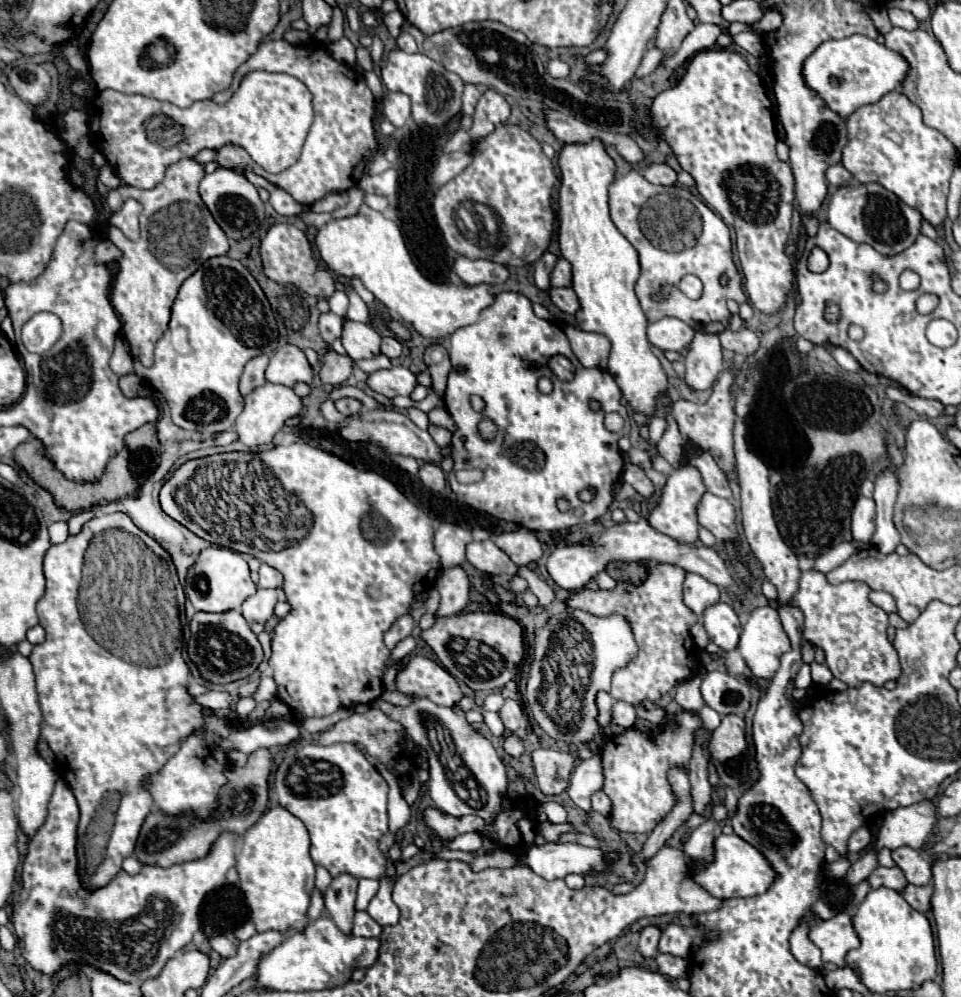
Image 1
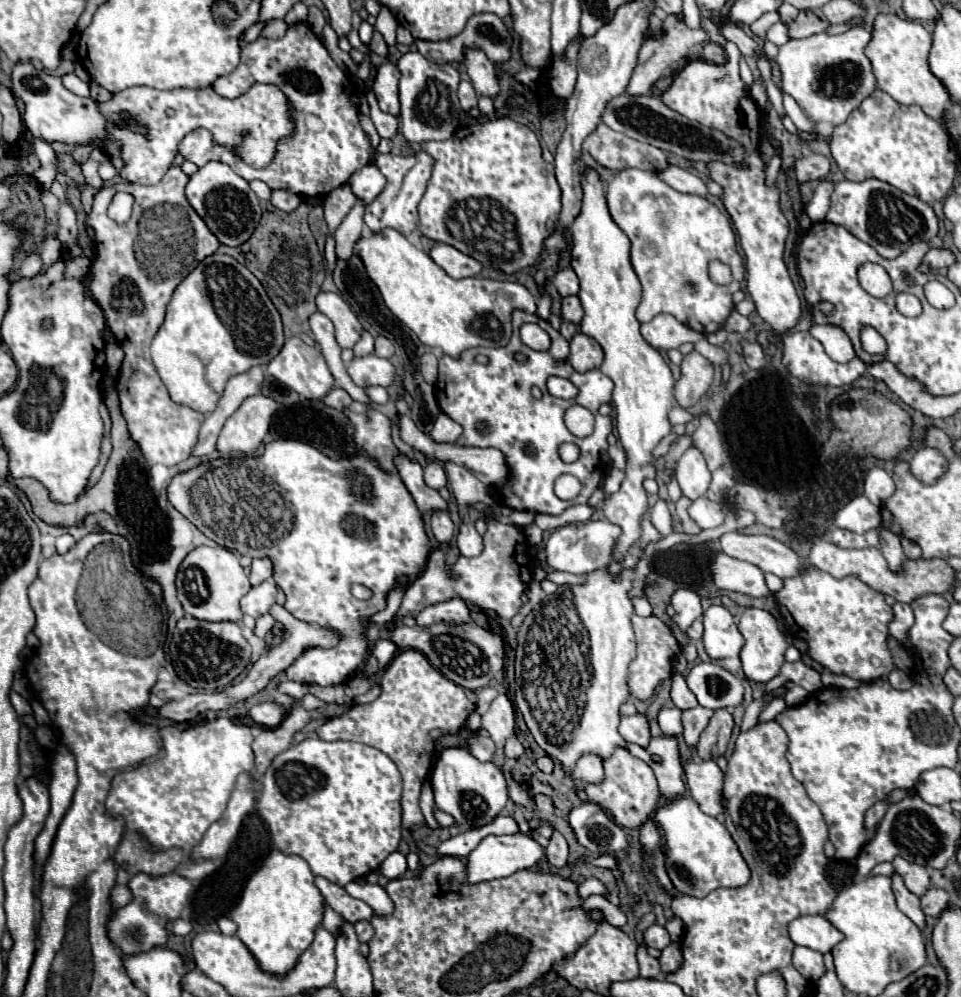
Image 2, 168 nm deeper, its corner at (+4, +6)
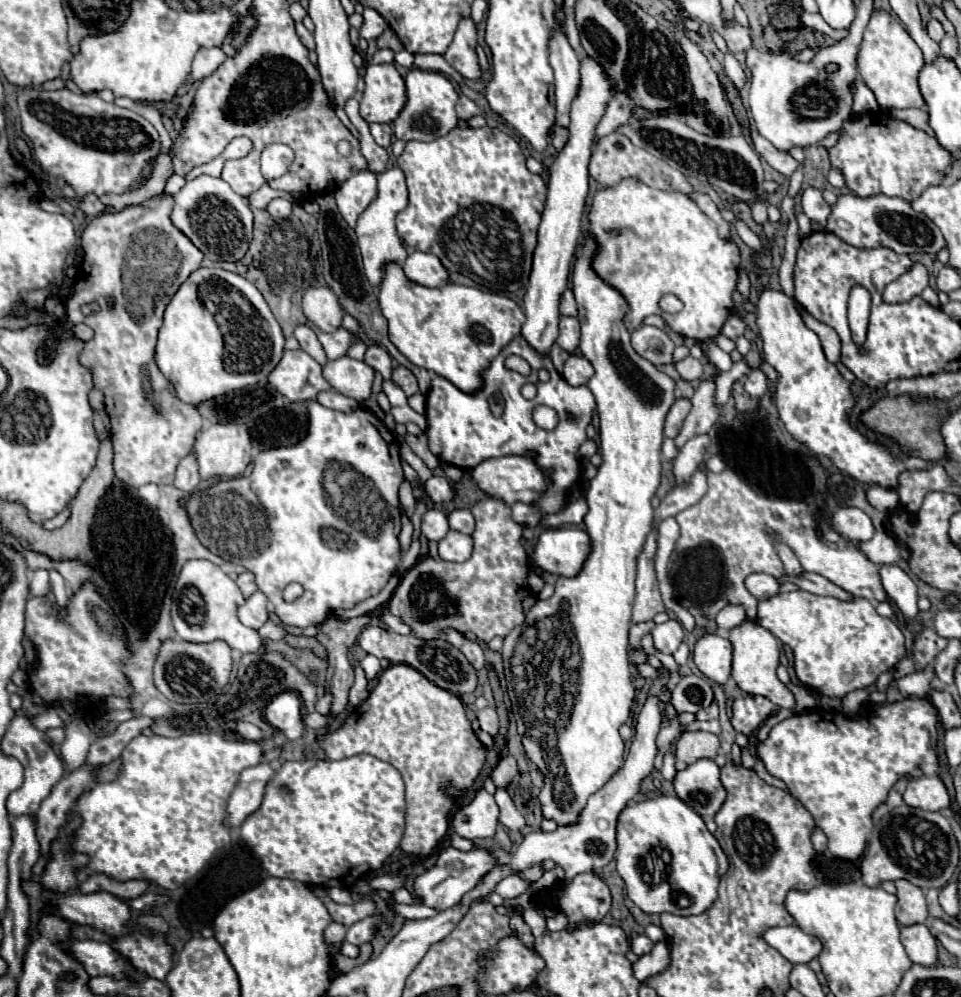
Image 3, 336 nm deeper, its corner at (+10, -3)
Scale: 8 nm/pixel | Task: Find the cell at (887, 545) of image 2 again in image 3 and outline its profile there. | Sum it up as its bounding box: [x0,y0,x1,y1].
[881,564,919,618]

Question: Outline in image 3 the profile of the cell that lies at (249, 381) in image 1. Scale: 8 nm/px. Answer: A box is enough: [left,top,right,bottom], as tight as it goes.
[175,452,201,492]

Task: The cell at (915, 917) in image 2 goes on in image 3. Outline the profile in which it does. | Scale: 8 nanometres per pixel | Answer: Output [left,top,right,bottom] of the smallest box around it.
[901,924,937,966]

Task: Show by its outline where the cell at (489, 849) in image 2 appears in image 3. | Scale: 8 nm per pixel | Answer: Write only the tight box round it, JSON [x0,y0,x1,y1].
[415,846,497,910]

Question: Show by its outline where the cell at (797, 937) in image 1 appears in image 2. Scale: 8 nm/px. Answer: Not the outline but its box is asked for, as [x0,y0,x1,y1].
[793,947,825,981]

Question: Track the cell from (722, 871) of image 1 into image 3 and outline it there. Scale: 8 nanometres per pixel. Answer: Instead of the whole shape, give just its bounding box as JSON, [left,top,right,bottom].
[617,796,729,916]

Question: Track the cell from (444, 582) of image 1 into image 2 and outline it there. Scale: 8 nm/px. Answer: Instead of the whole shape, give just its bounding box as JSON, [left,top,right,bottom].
[415,599,471,627]

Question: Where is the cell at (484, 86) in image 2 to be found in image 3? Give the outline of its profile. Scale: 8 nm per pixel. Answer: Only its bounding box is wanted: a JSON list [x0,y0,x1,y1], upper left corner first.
[443,18,481,80]

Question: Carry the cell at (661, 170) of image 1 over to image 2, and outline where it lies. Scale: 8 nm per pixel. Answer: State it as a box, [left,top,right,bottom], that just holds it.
[659,165,709,197]

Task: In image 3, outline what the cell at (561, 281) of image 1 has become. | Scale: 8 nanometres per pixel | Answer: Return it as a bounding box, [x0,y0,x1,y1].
[559,288,577,316]

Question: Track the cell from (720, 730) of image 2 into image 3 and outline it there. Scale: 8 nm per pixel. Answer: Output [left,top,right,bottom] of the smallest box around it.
[675,732,719,770]

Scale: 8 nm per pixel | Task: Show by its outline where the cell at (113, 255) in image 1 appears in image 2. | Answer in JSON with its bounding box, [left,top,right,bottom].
[65,257,89,279]

